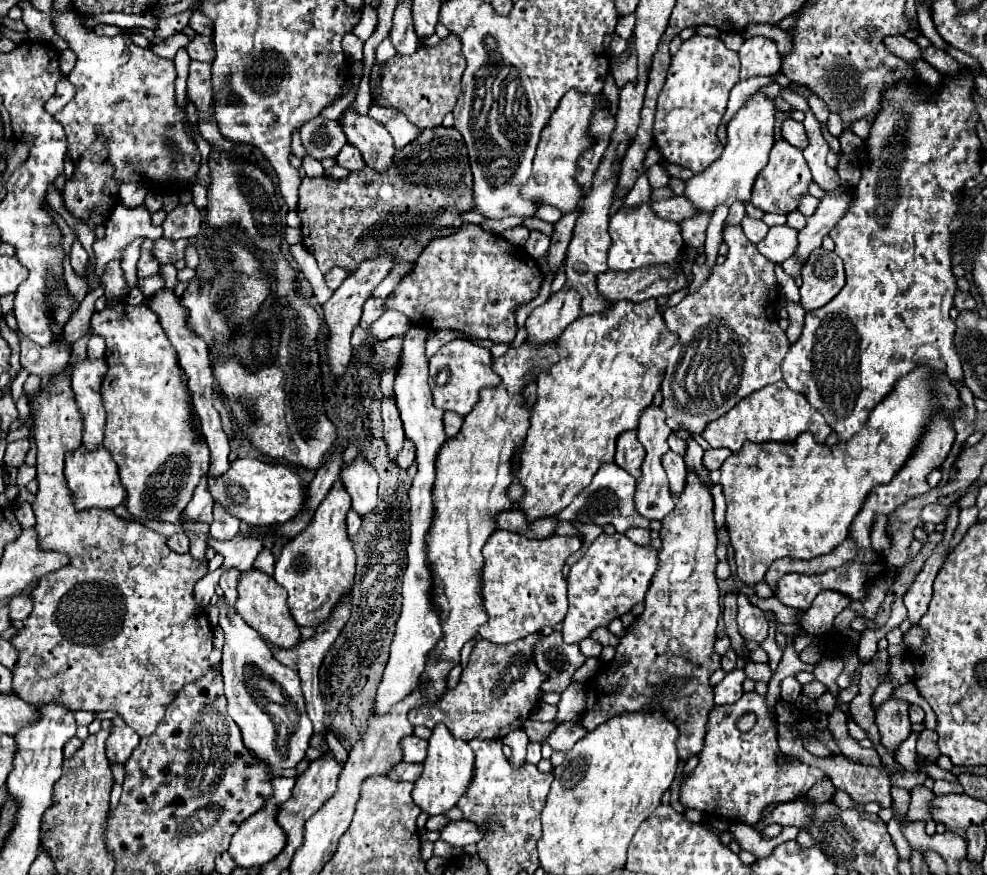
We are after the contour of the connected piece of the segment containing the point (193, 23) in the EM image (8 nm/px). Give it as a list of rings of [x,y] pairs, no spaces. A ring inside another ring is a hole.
[[[194,12],[194,14],[192,14],[192,18],[190,18],[190,28],[192,28],[196,34],[212,36],[212,20],[210,20],[204,12]]]

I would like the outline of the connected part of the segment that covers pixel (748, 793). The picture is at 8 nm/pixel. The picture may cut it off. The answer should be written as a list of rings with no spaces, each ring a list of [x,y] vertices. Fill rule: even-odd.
[[[744,692],[744,696],[730,706],[714,706],[708,724],[704,750],[700,752],[698,768],[682,782],[680,802],[686,808],[696,808],[704,814],[720,814],[730,822],[744,822],[756,826],[764,818],[764,808],[778,802],[796,800],[806,796],[806,792],[824,780],[826,774],[818,768],[810,768],[800,762],[800,758],[782,754],[778,748],[778,722],[776,710],[768,708],[766,696],[758,692]],[[752,710],[758,718],[756,726],[750,732],[740,732],[736,720]],[[766,744],[776,756],[766,756]],[[784,756],[784,764],[778,758]]]

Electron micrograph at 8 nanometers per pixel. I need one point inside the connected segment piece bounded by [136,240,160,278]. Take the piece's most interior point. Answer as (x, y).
(146, 267)

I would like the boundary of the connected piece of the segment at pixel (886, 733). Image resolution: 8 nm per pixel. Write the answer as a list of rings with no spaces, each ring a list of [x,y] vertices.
[[[888,698],[876,708],[876,726],[884,748],[896,750],[908,738],[912,726],[908,720],[908,706],[906,700]]]

